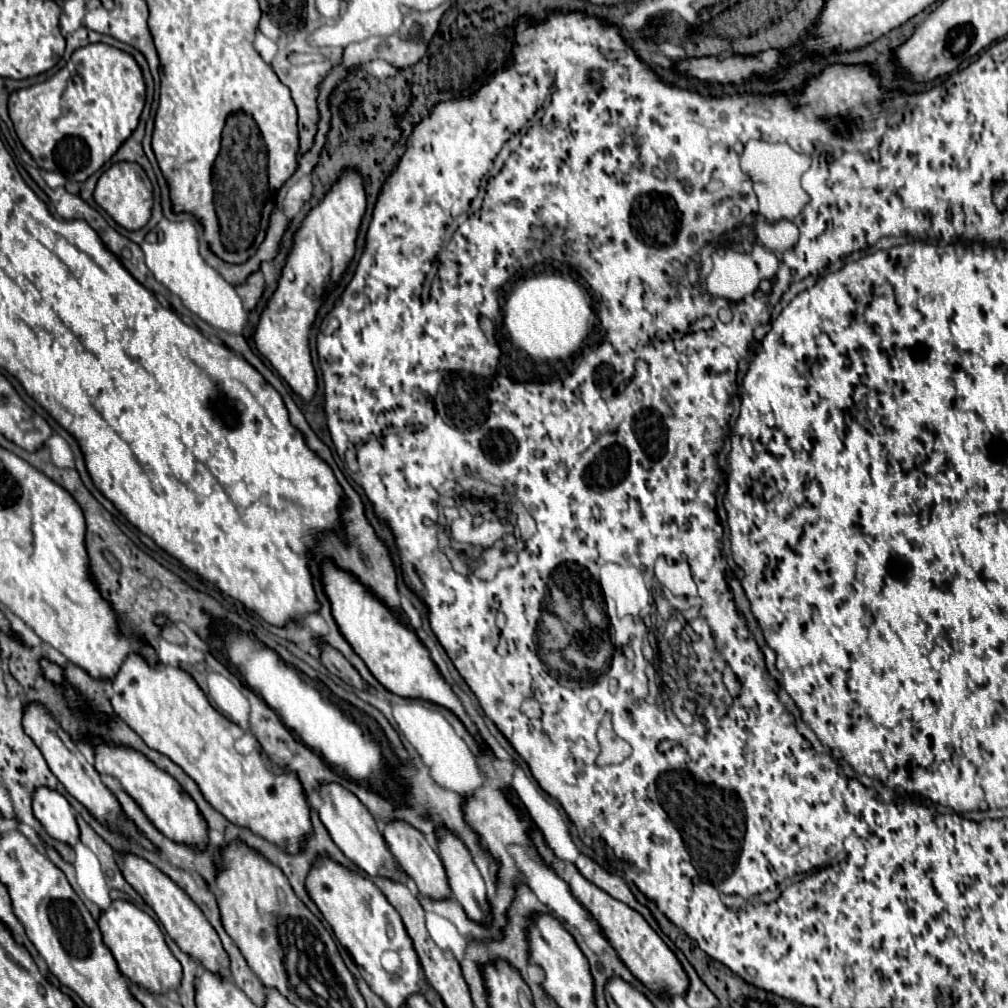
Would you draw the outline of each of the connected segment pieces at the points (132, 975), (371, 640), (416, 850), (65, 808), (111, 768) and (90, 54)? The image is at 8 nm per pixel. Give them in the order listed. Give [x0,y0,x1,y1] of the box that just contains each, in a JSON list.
[[98,900,182,994],[322,560,482,742],[384,822,452,900],[34,788,80,848],[96,746,208,850],[8,44,146,182]]

